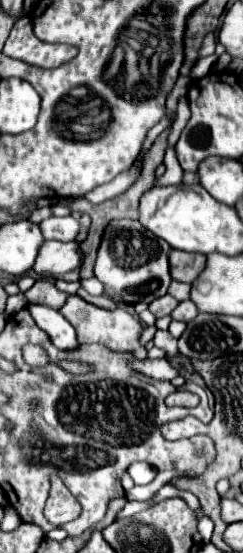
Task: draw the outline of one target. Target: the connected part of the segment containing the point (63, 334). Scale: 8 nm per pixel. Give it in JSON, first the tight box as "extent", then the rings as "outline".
{"extent":[28,304,80,350],"outline":[[[30,304],[28,308],[30,308],[36,324],[50,336],[50,340],[56,348],[76,350],[80,346],[80,342],[76,340],[76,332],[74,332],[72,324],[58,310],[38,306],[38,304]]]}

